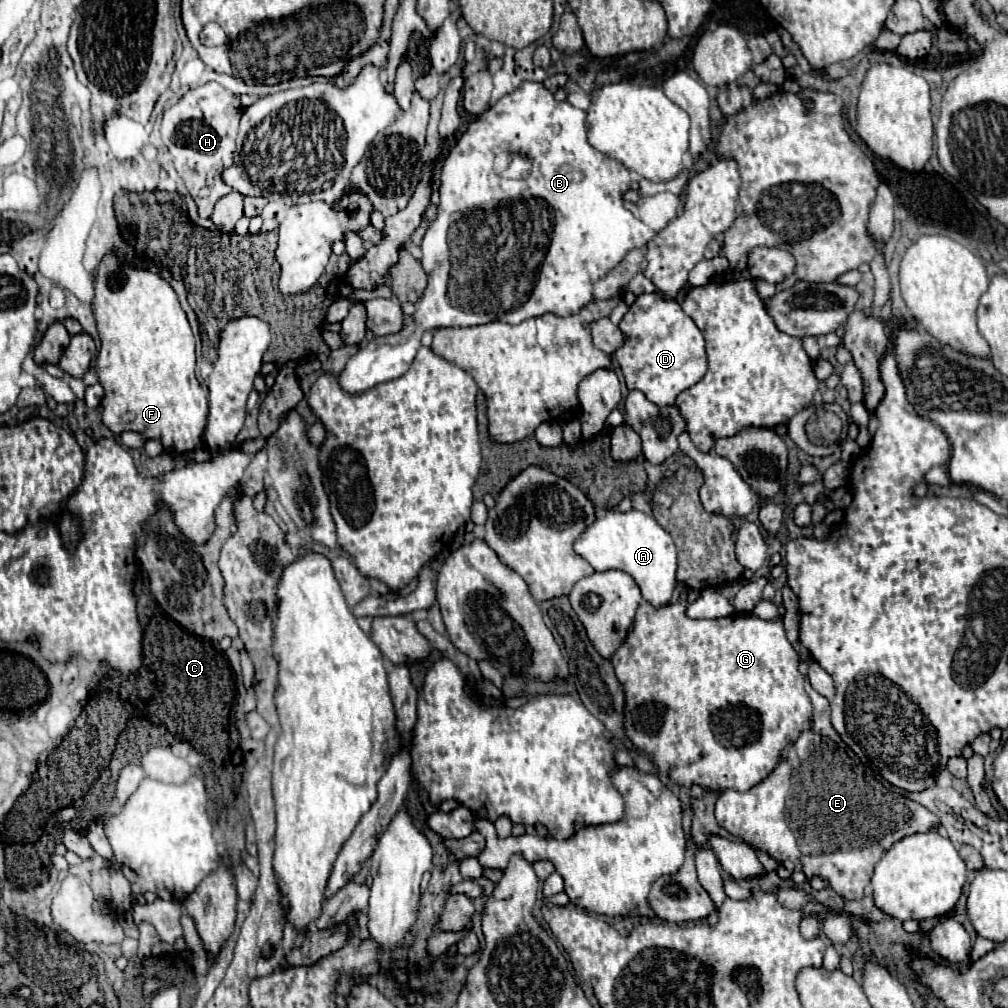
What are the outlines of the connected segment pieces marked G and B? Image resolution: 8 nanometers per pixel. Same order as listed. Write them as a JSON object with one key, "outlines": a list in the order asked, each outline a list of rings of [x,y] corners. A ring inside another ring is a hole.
{"outlines":[[[[686,589],[680,601],[668,607],[656,609],[642,601],[636,611],[634,631],[612,657],[616,677],[626,691],[626,737],[678,785],[690,787],[698,783],[706,789],[748,791],[768,777],[778,765],[780,751],[810,725],[812,705],[804,691],[804,677],[798,671],[798,653],[786,639],[782,619],[762,621],[756,615],[690,619],[684,611]],[[646,705],[662,709],[656,723],[650,715],[636,715]]],[[[532,81],[520,83],[518,89],[514,89],[510,95],[498,99],[488,111],[484,111],[474,121],[470,121],[466,133],[458,139],[456,147],[444,159],[438,217],[428,227],[428,231],[426,231],[426,235],[422,239],[422,259],[420,259],[420,263],[422,263],[422,269],[428,275],[428,287],[422,293],[422,299],[418,299],[418,303],[416,303],[416,315],[406,319],[406,327],[402,327],[402,331],[394,333],[394,335],[378,335],[372,341],[362,343],[360,351],[354,357],[350,357],[350,361],[346,363],[344,371],[340,373],[342,389],[346,389],[348,393],[362,393],[366,389],[372,389],[378,383],[386,383],[386,381],[402,377],[410,369],[410,363],[414,361],[414,355],[416,355],[416,351],[420,347],[420,339],[422,339],[424,331],[432,331],[436,327],[470,327],[470,325],[482,325],[482,323],[490,323],[490,321],[504,321],[504,323],[510,323],[510,325],[518,325],[524,319],[538,317],[538,315],[544,315],[544,313],[554,313],[558,317],[568,317],[572,313],[578,313],[580,307],[584,307],[586,303],[590,303],[594,299],[592,297],[592,283],[598,281],[600,277],[604,277],[608,271],[612,271],[624,259],[624,255],[630,249],[642,247],[654,237],[654,231],[650,231],[640,219],[636,219],[624,207],[622,193],[628,191],[628,189],[630,189],[628,169],[622,163],[618,163],[618,161],[610,159],[608,155],[600,153],[598,149],[594,149],[588,143],[588,137],[586,137],[586,111],[572,107],[568,101],[556,101],[552,97],[552,93],[542,83],[532,83]],[[512,151],[526,153],[528,159],[532,161],[530,177],[524,179],[524,181],[504,179],[494,171],[494,157],[500,155],[500,153],[512,153]]]]}

